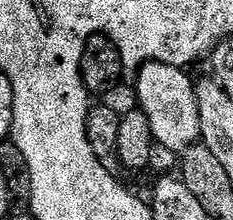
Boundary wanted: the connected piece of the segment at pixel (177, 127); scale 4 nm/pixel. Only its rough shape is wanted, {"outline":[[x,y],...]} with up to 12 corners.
{"outline":[[143,64],[137,107],[155,145],[200,140],[195,83],[181,68]]}

